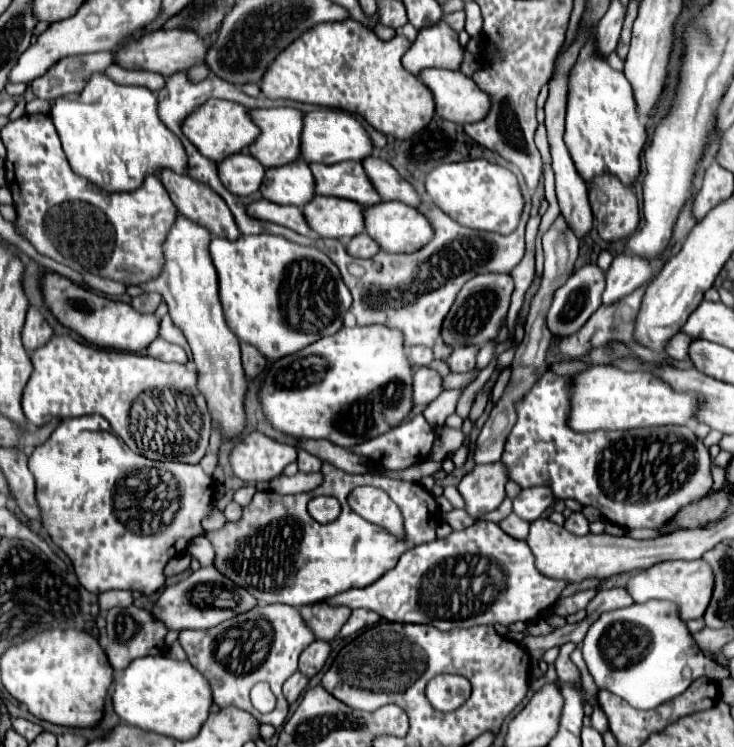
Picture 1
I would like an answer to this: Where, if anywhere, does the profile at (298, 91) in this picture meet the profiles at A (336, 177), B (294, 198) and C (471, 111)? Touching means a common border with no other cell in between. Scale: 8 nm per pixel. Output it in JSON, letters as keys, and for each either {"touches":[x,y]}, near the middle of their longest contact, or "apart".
{"A":"apart","B":"apart","C":{"touches":[429,91]}}

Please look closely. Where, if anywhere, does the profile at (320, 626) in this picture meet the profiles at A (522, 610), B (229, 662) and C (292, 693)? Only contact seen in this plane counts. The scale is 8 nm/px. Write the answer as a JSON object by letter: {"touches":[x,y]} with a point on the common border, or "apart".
{"A":{"touches":[339,604]},"B":{"touches":[305,624]},"C":"apart"}

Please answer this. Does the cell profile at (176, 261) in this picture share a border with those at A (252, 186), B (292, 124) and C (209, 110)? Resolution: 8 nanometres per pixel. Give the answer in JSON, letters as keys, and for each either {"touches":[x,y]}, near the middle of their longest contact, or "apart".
{"A":"apart","B":"apart","C":"apart"}

